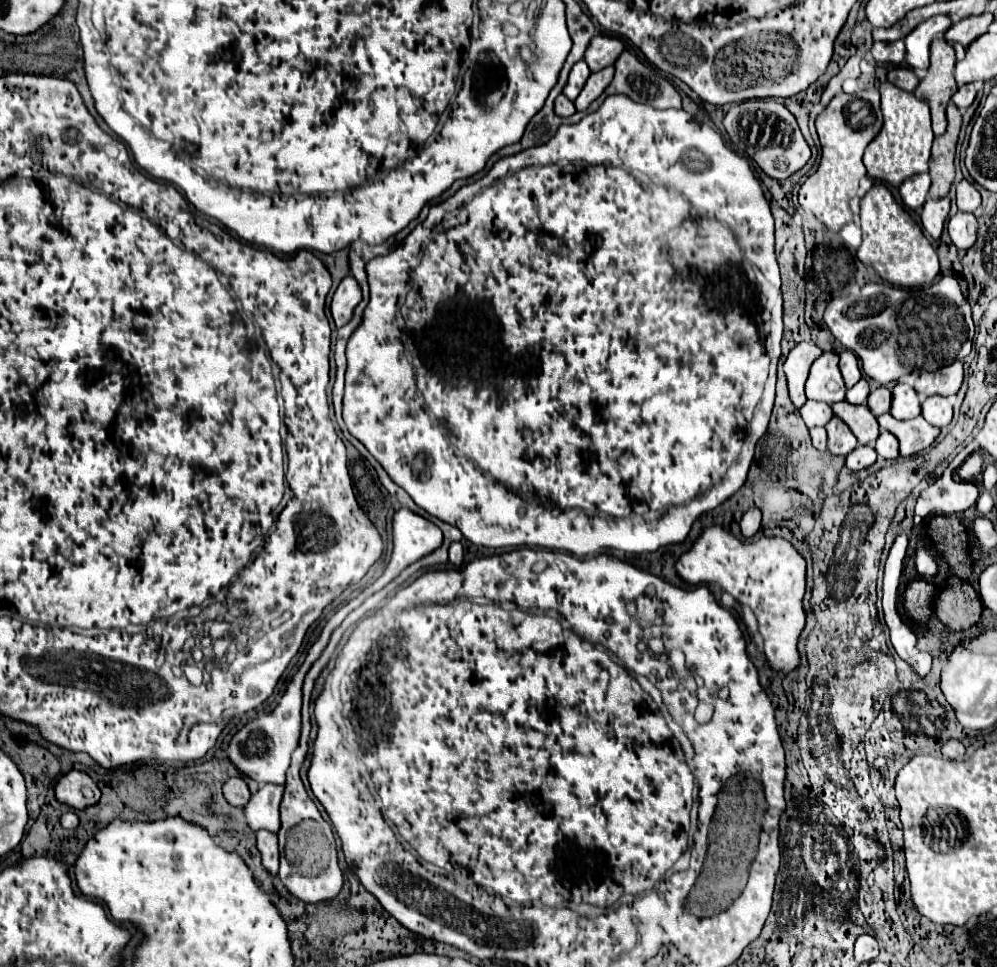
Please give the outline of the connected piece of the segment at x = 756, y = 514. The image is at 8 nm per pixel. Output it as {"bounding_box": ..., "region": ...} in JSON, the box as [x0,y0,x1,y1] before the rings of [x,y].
{"bounding_box":[741,507,761,537],"region":[[[753,507],[749,509],[743,519],[741,519],[741,531],[745,537],[753,537],[757,531],[759,531],[759,525],[761,525],[761,509]]]}

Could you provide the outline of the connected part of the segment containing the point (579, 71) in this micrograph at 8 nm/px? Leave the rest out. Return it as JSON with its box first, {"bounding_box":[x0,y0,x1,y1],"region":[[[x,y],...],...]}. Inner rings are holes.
{"bounding_box":[563,61,591,101],"region":[[[585,61],[575,63],[575,67],[569,73],[569,81],[567,81],[565,89],[563,89],[563,95],[567,95],[571,101],[575,101],[577,95],[581,93],[581,89],[583,89],[583,85],[585,85],[585,81],[587,81],[589,75],[591,75],[591,71],[589,71],[589,67],[587,67]]]}

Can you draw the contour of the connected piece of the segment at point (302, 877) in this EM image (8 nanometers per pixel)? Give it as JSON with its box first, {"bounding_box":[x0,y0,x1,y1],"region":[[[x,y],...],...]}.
{"bounding_box":[279,733,343,903],"region":[[[301,733],[297,751],[293,753],[291,767],[287,771],[285,795],[281,801],[281,829],[279,829],[279,851],[281,851],[281,869],[279,877],[285,887],[305,903],[319,903],[333,899],[343,885],[343,871],[337,863],[337,847],[331,823],[323,819],[315,801],[309,797],[299,771],[309,751],[309,733]]]}

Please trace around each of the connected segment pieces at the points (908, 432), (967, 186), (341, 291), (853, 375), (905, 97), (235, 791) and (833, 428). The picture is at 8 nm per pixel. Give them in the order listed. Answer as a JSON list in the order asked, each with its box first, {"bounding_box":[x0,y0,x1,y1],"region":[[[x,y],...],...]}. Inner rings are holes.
[{"bounding_box":[879,413,939,457],"region":[[[885,413],[879,419],[879,425],[891,431],[899,439],[899,453],[901,457],[915,455],[917,451],[927,449],[939,435],[939,429],[929,425],[921,415],[909,421],[897,421],[891,413]]]},{"bounding_box":[957,179,981,213],"region":[[[963,179],[963,181],[957,185],[957,207],[959,207],[959,211],[973,213],[979,205],[981,205],[981,195],[979,195],[979,191],[975,189],[975,185],[971,185],[969,181]]]},{"bounding_box":[331,275,361,327],"region":[[[347,275],[335,295],[333,295],[333,301],[331,301],[331,315],[335,319],[335,325],[337,327],[343,327],[351,315],[353,315],[353,309],[361,303],[361,287],[357,285],[355,277],[353,275]]]},{"bounding_box":[839,349,863,389],"region":[[[847,349],[841,351],[839,357],[841,357],[841,361],[839,361],[839,369],[841,369],[841,373],[843,373],[845,387],[851,389],[851,387],[863,377],[861,367],[859,367],[859,361],[857,361],[855,353],[853,353],[853,351],[847,351]]]},{"bounding_box":[863,83,933,185],"region":[[[893,83],[881,85],[881,111],[885,117],[883,129],[869,143],[863,155],[867,175],[873,179],[883,179],[893,185],[901,185],[907,177],[915,173],[928,172],[933,131],[931,131],[931,113],[925,101],[919,101],[913,93],[899,89]]]},{"bounding_box":[223,777,251,807],"region":[[[229,777],[223,785],[223,795],[225,799],[231,803],[231,805],[237,805],[237,807],[245,807],[251,799],[251,791],[245,783],[243,777]]]},{"bounding_box":[827,415,857,455],"region":[[[837,415],[827,423],[827,435],[829,435],[829,451],[835,455],[847,455],[857,447],[853,431]]]}]

